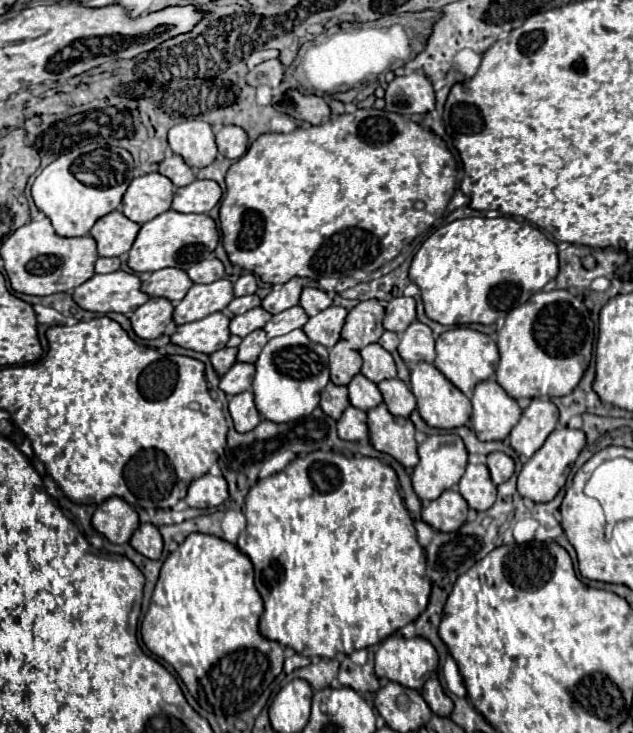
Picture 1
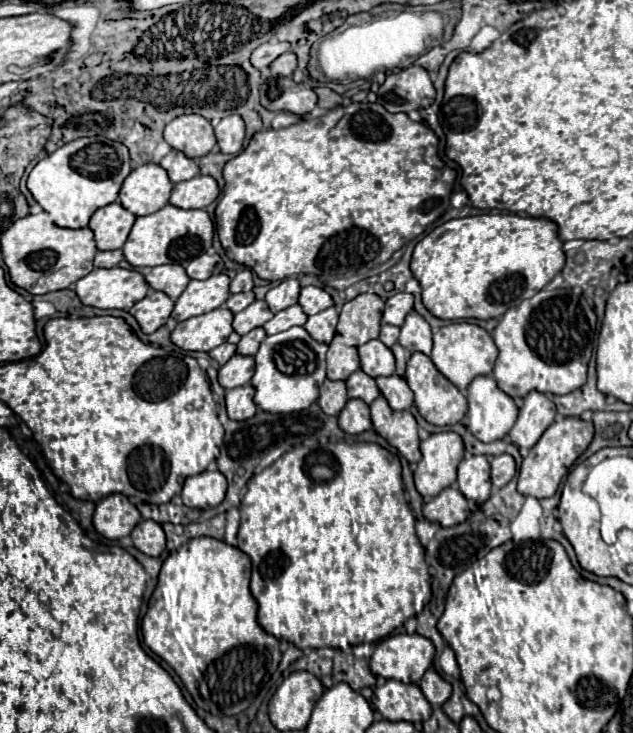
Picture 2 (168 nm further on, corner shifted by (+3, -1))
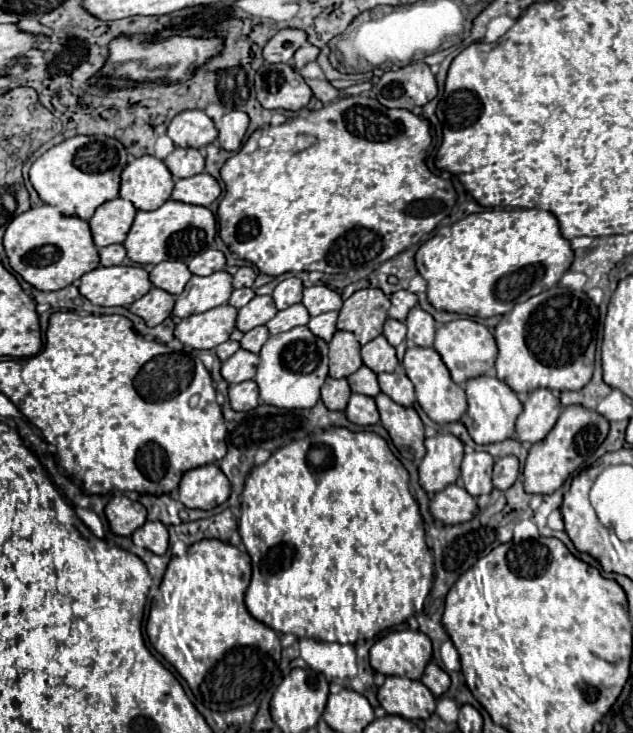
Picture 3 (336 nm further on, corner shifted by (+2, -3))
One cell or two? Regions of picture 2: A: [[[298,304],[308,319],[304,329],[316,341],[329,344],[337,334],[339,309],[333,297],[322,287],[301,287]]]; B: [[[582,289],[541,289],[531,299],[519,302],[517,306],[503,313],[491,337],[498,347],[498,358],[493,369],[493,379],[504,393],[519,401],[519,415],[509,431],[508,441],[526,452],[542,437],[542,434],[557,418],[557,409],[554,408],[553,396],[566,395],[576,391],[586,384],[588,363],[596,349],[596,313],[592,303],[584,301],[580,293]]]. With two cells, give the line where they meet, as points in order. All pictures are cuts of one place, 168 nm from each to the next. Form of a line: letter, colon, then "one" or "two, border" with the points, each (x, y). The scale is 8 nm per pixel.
A: two, border (335, 306), (324, 308), (308, 316)
B: two, border (551, 397), (547, 393), (534, 389), (530, 390), (519, 401)

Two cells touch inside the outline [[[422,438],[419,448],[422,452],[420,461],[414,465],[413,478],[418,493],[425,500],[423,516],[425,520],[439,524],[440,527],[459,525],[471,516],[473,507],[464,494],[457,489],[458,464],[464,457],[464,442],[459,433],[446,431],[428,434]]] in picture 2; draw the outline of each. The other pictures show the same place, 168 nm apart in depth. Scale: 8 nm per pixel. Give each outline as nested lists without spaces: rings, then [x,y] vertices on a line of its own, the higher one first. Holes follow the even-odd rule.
[[[449,429],[426,437],[419,445],[422,457],[414,465],[413,478],[418,493],[429,500],[457,484],[458,464],[464,457],[465,446],[459,433]]]
[[[457,486],[444,489],[436,497],[425,500],[423,516],[425,520],[439,524],[440,527],[459,525],[471,516],[473,507]]]

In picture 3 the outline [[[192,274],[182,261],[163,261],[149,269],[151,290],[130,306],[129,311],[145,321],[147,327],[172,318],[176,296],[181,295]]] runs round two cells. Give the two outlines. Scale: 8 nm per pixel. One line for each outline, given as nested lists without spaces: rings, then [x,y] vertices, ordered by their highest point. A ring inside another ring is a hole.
[[[163,261],[149,269],[152,286],[163,289],[173,296],[181,295],[191,277],[188,264],[182,261]]]
[[[151,286],[151,290],[141,299],[137,299],[130,306],[129,311],[145,321],[147,327],[160,325],[167,318],[172,318],[172,312],[175,306],[176,296],[163,291],[157,287]]]

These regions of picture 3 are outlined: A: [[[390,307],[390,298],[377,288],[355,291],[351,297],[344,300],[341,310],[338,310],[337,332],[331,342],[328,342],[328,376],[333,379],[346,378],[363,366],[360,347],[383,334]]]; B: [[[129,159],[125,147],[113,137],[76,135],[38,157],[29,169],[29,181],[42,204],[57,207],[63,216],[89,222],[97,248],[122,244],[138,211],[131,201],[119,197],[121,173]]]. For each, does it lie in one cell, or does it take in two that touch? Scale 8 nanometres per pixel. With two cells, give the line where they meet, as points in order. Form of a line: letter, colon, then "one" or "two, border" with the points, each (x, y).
A: two, border (337, 330), (348, 330), (361, 346)
B: two, border (118, 197), (116, 196), (103, 202), (88, 219), (89, 221)

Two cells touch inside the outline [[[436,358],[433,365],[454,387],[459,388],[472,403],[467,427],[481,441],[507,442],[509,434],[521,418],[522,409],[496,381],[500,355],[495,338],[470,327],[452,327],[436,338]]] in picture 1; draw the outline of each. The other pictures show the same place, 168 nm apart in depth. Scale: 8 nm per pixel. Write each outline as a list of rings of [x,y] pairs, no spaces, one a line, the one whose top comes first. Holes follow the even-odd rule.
[[[452,327],[436,338],[436,358],[433,365],[454,387],[459,388],[467,398],[472,397],[477,384],[494,378],[500,355],[495,338],[470,327]]]
[[[496,377],[483,380],[475,387],[472,397],[472,413],[467,427],[475,432],[481,441],[507,442],[509,434],[517,421],[521,418],[522,409],[517,405],[516,399],[511,398],[496,381]]]

